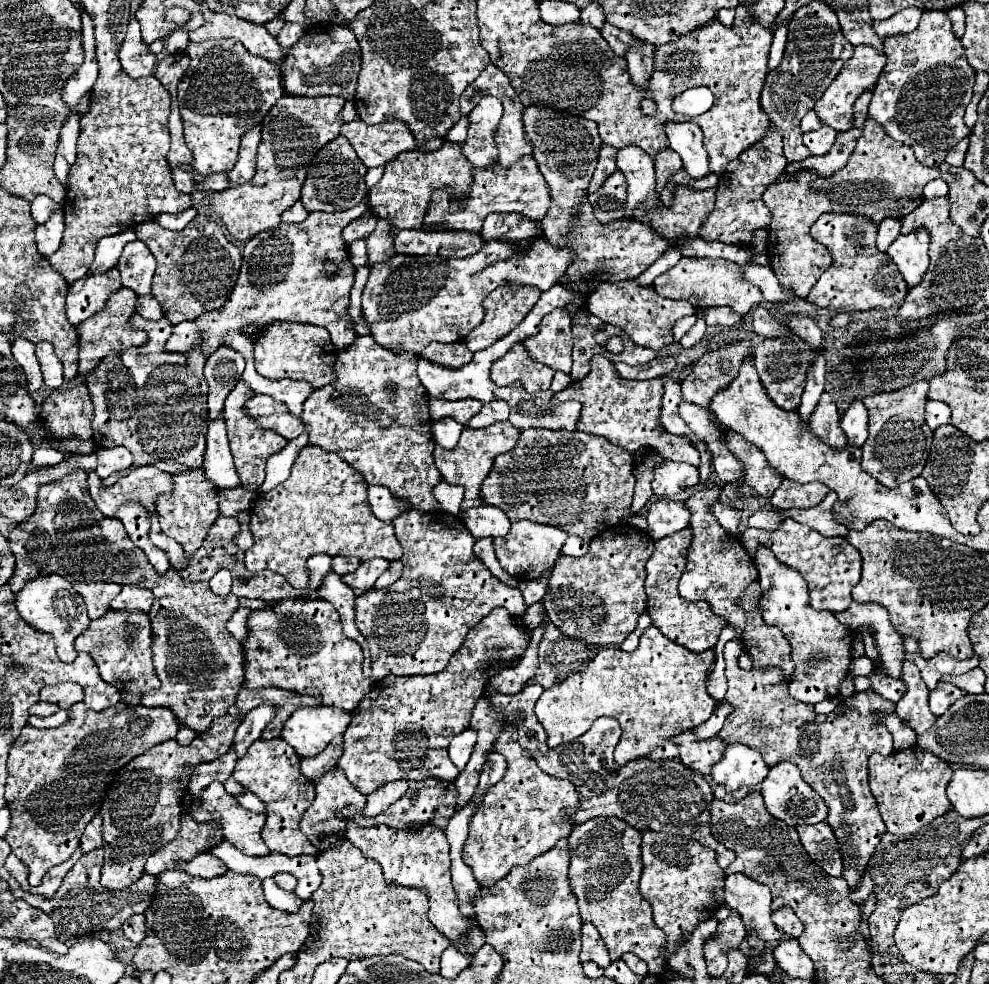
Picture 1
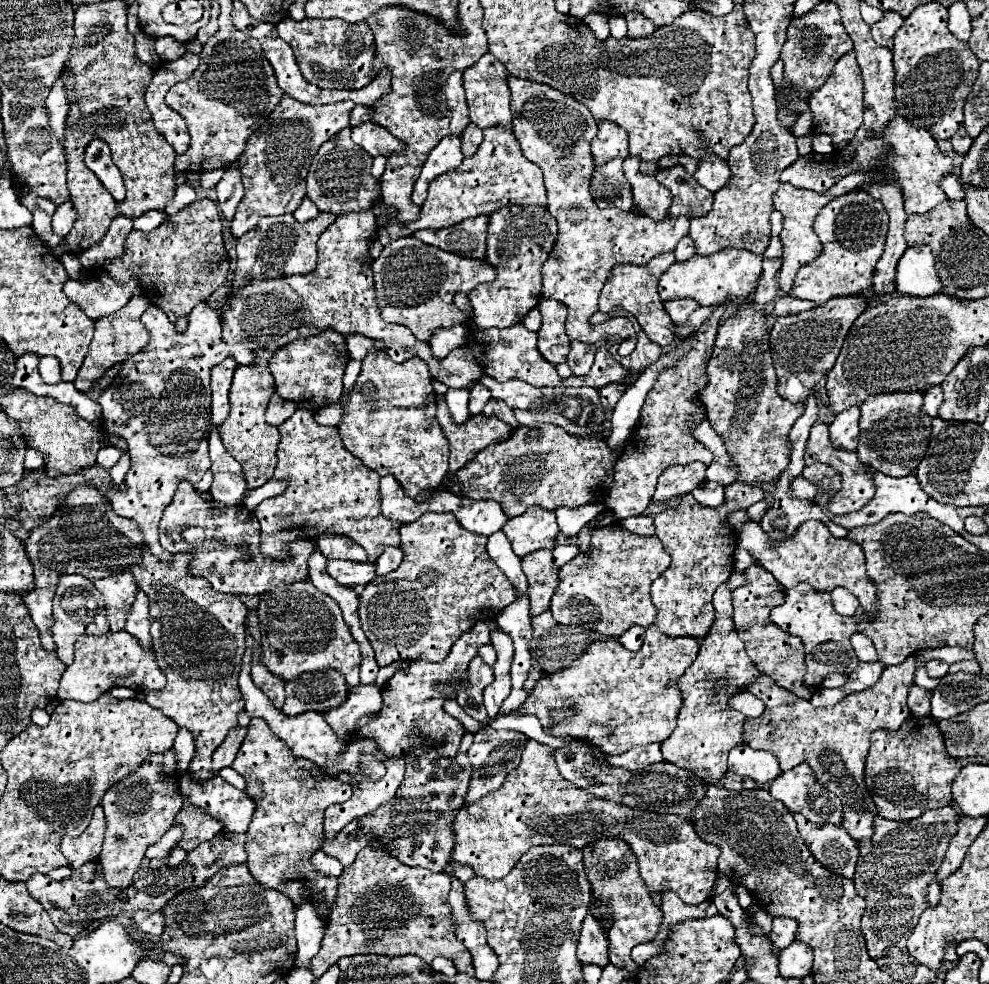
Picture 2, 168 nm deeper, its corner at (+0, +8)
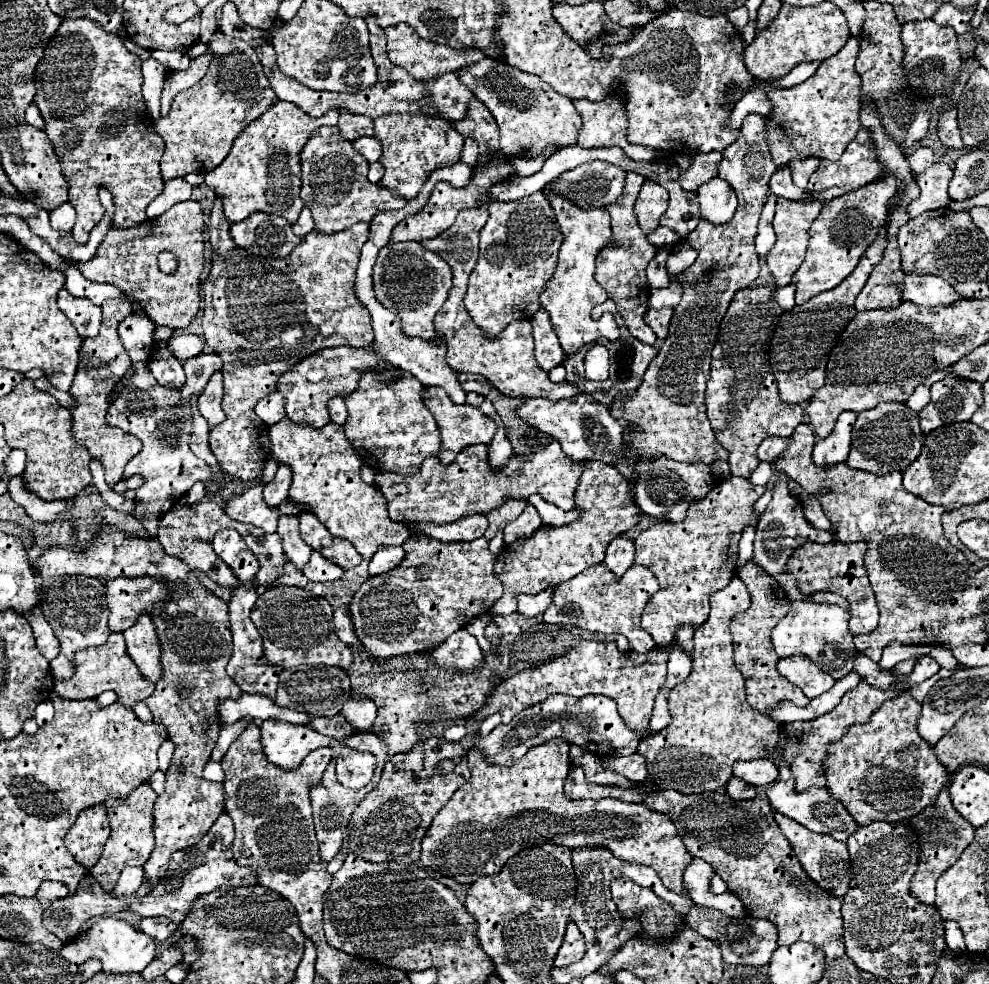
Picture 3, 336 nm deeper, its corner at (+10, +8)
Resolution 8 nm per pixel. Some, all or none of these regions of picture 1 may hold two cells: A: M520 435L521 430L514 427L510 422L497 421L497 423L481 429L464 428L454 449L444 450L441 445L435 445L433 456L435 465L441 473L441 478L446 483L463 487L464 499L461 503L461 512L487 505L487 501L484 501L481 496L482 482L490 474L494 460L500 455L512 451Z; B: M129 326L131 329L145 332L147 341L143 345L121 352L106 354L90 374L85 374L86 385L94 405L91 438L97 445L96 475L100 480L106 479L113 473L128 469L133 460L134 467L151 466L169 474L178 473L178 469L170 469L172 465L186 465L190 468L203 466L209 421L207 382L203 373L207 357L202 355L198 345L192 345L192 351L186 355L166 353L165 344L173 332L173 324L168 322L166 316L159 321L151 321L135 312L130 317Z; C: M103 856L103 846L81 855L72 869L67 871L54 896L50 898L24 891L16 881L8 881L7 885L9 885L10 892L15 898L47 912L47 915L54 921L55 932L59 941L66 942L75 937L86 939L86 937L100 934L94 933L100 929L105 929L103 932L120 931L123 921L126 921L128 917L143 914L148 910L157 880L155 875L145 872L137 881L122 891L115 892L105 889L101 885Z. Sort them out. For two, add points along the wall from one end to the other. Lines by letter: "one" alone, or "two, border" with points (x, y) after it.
A: one
B: two, border (97, 448), (122, 445), (133, 459)
C: one

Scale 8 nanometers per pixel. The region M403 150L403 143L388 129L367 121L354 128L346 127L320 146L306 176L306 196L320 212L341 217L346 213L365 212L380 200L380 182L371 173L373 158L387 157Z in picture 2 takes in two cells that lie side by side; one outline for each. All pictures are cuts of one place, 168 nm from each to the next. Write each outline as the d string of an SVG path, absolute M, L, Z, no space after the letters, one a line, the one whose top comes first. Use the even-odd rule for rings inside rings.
M373 121L351 128L351 138L373 158L379 156L388 158L391 153L403 150L403 143L397 137Z
M346 127L338 131L338 133L335 133L333 137L330 137L328 141L325 141L320 146L314 160L310 164L310 170L308 176L306 176L307 199L310 199L310 202L316 205L320 212L326 212L335 217L345 216L346 213L367 211L380 200L380 182L371 173L372 165L373 157L365 149L362 149L362 146L352 141L351 128Z

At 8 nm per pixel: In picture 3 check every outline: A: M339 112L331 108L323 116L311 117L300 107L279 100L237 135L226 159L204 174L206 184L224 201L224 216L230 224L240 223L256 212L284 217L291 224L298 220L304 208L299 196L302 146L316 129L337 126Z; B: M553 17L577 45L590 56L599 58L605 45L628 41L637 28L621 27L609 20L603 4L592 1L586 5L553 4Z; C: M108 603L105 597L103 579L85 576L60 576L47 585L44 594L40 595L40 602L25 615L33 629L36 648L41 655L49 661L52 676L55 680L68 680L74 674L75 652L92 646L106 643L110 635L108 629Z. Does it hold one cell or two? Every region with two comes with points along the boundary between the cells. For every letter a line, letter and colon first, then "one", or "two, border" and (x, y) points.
A: one
B: one
C: two, border (40, 601), (43, 616), (59, 642), (58, 654), (49, 661)

